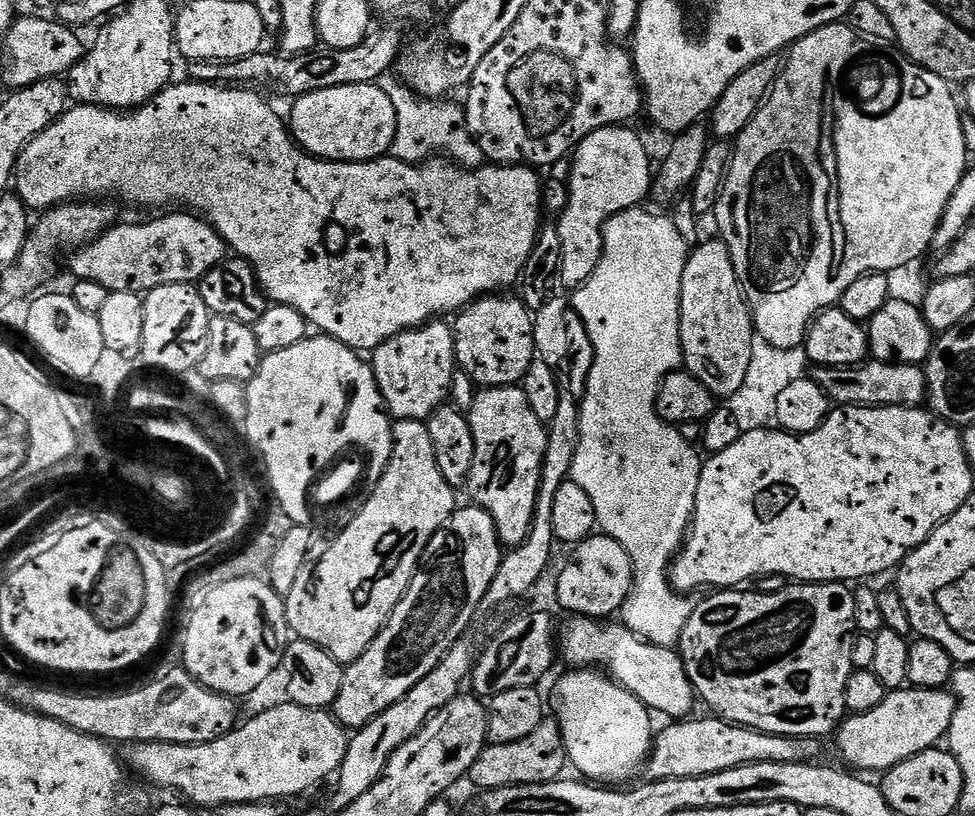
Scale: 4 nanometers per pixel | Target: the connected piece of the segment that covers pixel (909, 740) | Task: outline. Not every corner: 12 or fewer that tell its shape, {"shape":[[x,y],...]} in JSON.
{"shape":[[898,688],[834,733],[849,769],[883,774],[947,737],[955,696]]}

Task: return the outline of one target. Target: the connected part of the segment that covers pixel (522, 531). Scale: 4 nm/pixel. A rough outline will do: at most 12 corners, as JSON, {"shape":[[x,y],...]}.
{"shape":[[520,386],[477,391],[467,487],[511,550],[530,534],[548,429]]}

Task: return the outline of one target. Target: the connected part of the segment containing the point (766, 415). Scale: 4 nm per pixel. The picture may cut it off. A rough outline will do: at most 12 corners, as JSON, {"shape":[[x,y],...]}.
{"shape":[[753,335],[746,378],[728,400],[743,434],[777,425],[778,396],[803,379],[803,348]]}

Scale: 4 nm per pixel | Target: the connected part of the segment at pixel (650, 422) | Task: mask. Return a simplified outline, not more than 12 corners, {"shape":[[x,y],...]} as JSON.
{"shape":[[604,224],[571,479],[633,566],[622,623],[675,649],[702,456],[658,414],[690,246]]}

